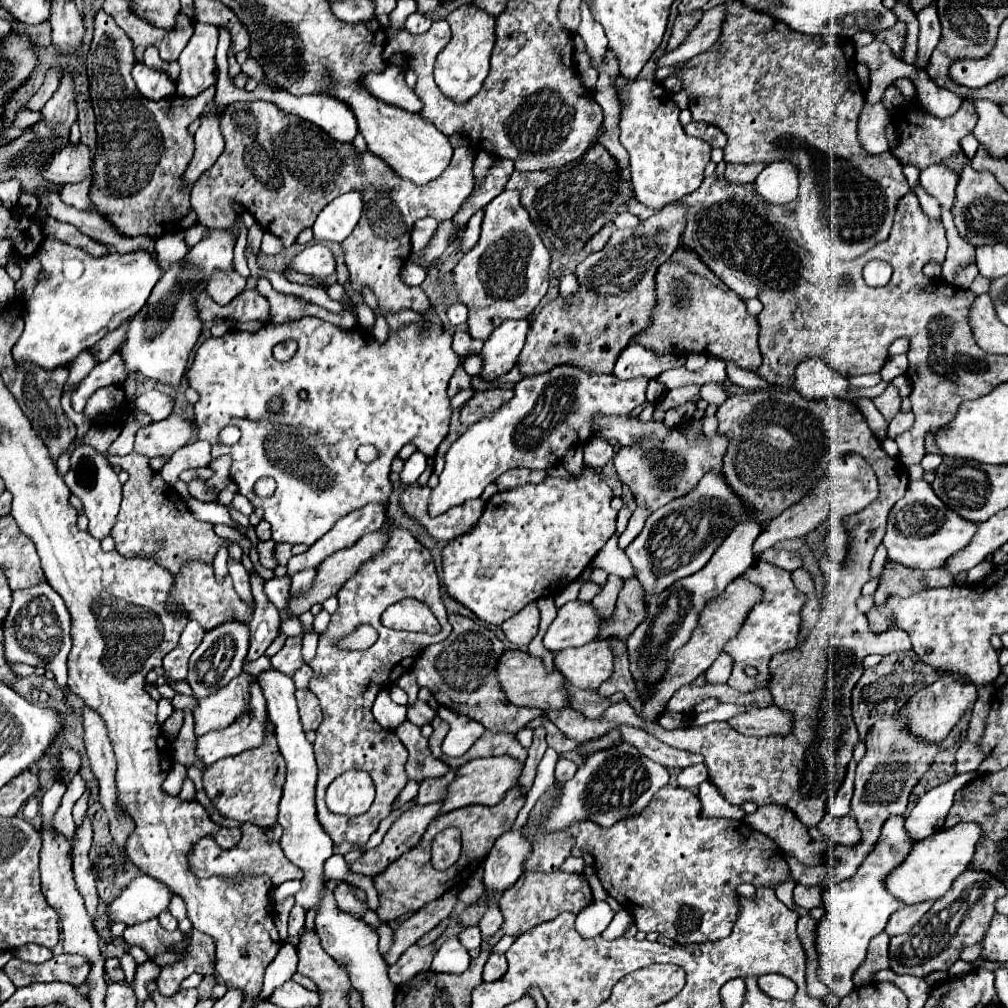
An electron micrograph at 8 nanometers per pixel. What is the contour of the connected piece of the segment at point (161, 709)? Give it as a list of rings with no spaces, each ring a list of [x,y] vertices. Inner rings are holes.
[[[162,697],[157,704],[157,721],[158,724],[161,725],[166,719],[168,719],[174,709],[171,704],[171,700],[164,697]]]

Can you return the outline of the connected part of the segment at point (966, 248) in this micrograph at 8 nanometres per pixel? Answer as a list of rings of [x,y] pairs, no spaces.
[[[942,209],[942,225],[946,229],[946,239],[948,239],[948,253],[946,253],[946,261],[942,263],[942,281],[946,283],[956,283],[956,275],[960,269],[968,267],[970,263],[974,263],[974,245],[966,243],[952,221],[952,213],[948,209]]]

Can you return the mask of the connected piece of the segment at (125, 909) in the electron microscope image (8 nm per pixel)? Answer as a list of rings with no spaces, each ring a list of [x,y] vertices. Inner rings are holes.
[[[138,875],[120,897],[108,905],[106,917],[110,921],[116,919],[126,925],[136,925],[168,911],[172,897],[174,893],[162,881],[156,881],[150,875]]]

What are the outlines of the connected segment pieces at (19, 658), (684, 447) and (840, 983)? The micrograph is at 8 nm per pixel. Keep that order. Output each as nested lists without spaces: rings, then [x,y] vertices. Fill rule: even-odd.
[[[44,581],[32,589],[20,589],[12,593],[10,611],[2,623],[4,631],[4,657],[8,663],[28,663],[28,665],[44,665],[56,675],[58,685],[66,687],[66,657],[72,647],[70,637],[70,613],[62,601],[62,597]],[[28,605],[42,605],[42,623],[38,619],[36,631],[34,621],[28,615]]]
[[[672,429],[662,443],[656,439],[642,439],[642,443],[634,447],[620,447],[620,451],[614,455],[614,467],[622,483],[632,489],[636,503],[646,503],[650,511],[656,511],[678,495],[690,491],[690,487],[694,487],[694,483],[698,483],[698,479],[708,469],[720,471],[724,453],[726,439],[722,439],[720,435],[716,435],[712,441],[702,435],[696,445],[688,445],[686,439],[678,433],[678,429]]]
[[[904,815],[890,817],[882,827],[874,851],[864,859],[856,875],[852,879],[828,887],[822,893],[824,917],[820,919],[816,929],[816,945],[820,953],[818,979],[826,983],[834,995],[846,997],[854,989],[852,973],[866,957],[870,939],[882,933],[890,915],[902,907],[900,899],[890,895],[890,891],[886,889],[886,877],[898,867],[898,863],[904,863],[906,855],[914,849],[914,845],[916,839],[912,839],[906,831],[906,817]]]

